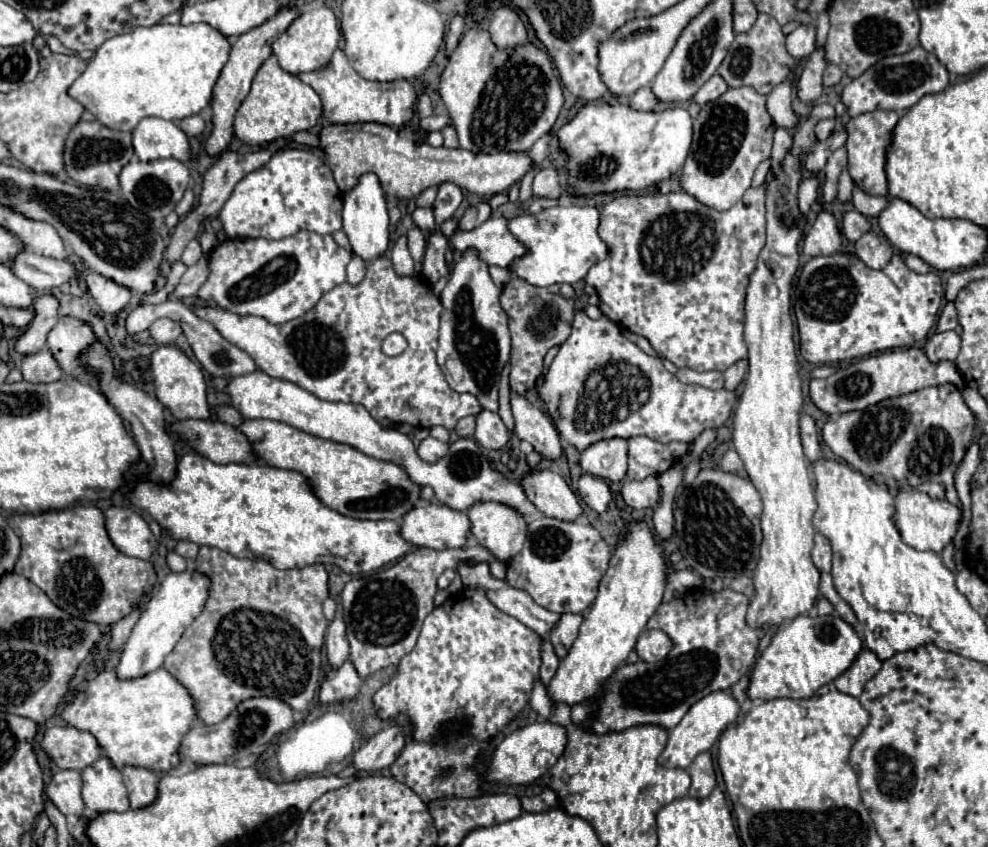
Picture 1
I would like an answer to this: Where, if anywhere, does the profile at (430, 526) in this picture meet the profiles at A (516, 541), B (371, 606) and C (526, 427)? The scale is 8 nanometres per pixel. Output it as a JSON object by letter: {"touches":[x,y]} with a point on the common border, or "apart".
{"A":{"touches":[469,525]},"B":{"touches":[441,549]},"C":"apart"}

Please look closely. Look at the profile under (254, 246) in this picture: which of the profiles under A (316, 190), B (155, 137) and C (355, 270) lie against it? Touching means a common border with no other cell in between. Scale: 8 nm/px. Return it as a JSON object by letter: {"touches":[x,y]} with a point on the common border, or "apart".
{"A":{"touches":[295,233]},"B":"apart","C":{"touches":[346,267]}}

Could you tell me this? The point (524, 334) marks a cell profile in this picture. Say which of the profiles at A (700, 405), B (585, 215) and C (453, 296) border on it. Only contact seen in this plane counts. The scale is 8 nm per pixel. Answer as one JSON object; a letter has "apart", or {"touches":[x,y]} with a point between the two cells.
{"A":{"touches":[570,330]},"B":{"touches":[540,286]},"C":{"touches":[508,324]}}

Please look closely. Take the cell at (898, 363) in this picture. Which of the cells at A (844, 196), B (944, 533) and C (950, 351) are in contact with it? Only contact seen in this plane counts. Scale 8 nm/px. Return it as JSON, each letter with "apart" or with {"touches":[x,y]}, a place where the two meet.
{"A":"apart","B":"apart","C":{"touches":[934,361]}}

